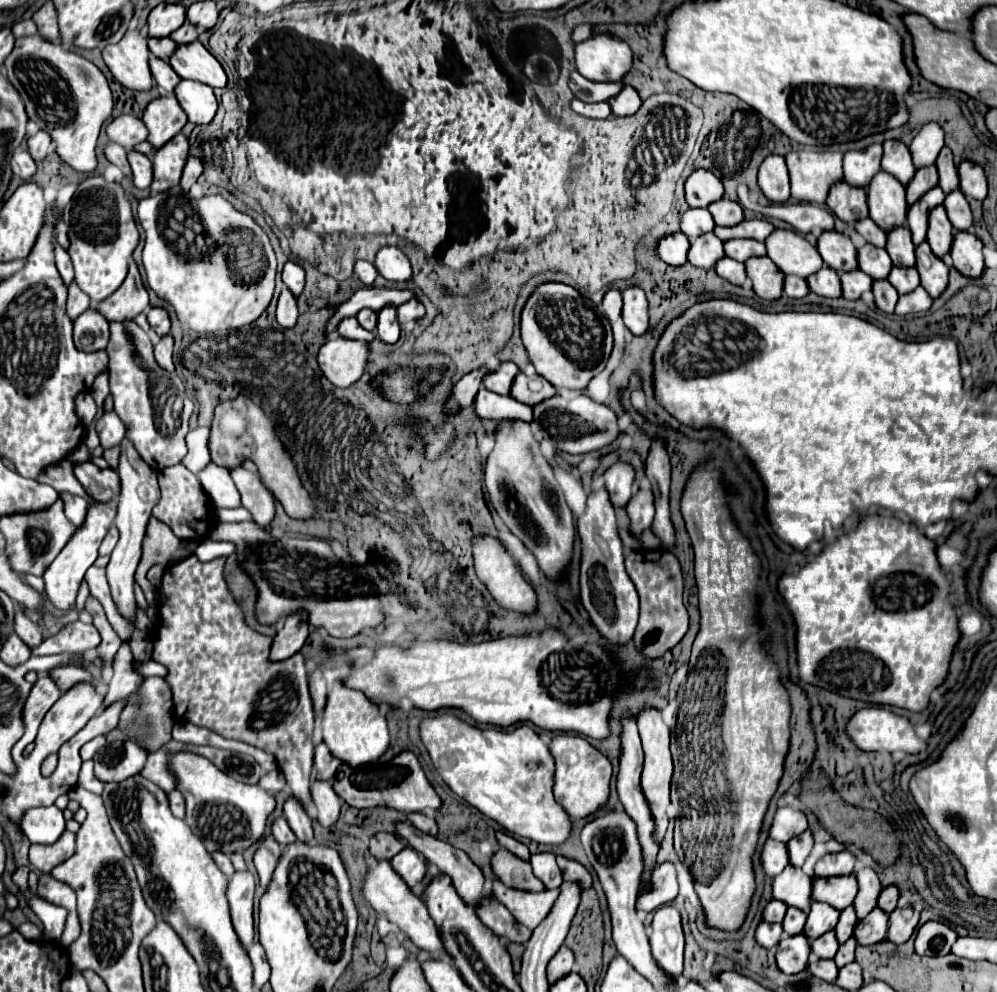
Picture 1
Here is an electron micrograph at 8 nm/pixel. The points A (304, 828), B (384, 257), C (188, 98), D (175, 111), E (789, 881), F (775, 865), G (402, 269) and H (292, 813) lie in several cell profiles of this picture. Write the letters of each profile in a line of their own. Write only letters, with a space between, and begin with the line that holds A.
A H
B G
C
D
E
F

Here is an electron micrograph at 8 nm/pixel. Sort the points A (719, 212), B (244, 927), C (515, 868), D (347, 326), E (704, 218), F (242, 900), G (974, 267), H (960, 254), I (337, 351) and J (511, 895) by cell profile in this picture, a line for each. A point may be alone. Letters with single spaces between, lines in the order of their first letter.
A
B F
C
D
E
G H
I
J

